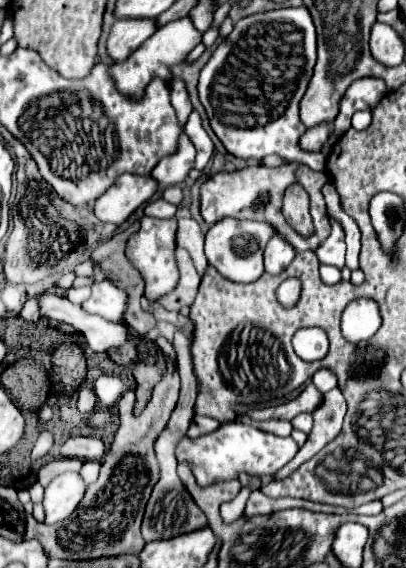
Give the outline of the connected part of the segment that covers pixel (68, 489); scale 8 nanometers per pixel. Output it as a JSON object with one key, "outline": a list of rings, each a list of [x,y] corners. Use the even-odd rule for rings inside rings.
{"outline":[[[65,472],[45,488],[45,524],[67,520],[85,498],[87,484],[79,472]]]}

